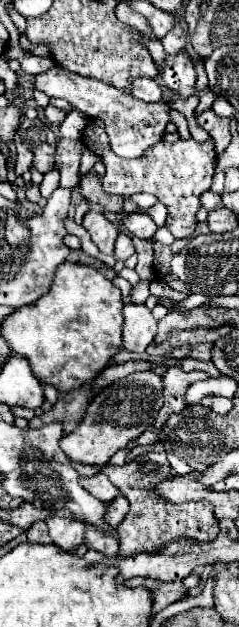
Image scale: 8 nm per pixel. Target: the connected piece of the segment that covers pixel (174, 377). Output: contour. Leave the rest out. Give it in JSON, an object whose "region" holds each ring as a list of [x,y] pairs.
{"region":[[[170,367],[164,375],[164,407],[160,409],[158,417],[156,417],[156,429],[160,429],[166,423],[168,413],[180,413],[186,403],[184,403],[184,393],[186,389],[196,383],[196,381],[204,381],[208,379],[208,375],[204,371],[182,371],[180,367]]]}

